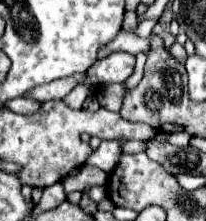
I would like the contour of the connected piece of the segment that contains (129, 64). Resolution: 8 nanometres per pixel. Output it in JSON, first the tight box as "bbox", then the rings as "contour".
{"bbox":[85,53,135,85],"contour":[[[111,53],[109,57],[97,61],[89,71],[85,85],[107,85],[107,83],[123,83],[135,67],[135,56],[129,53]]]}

